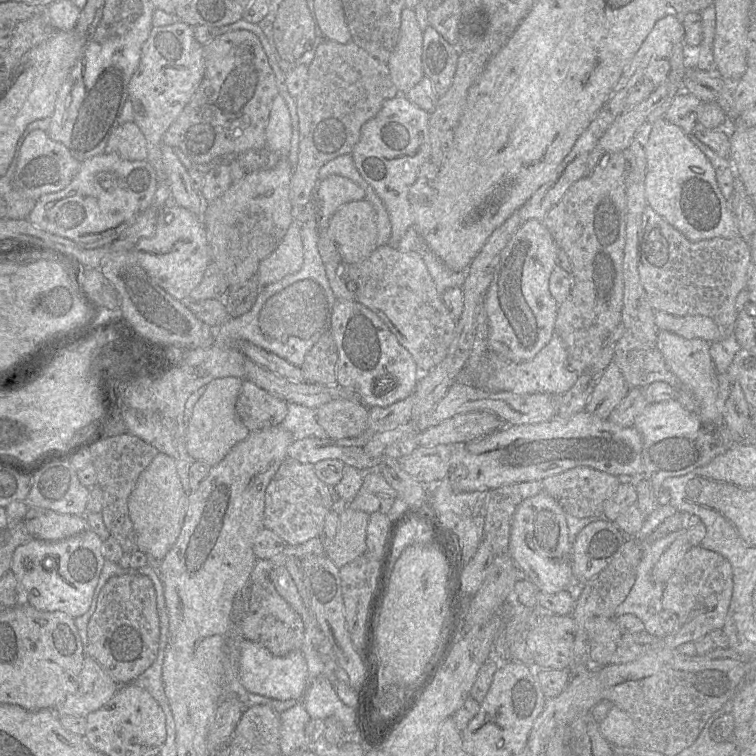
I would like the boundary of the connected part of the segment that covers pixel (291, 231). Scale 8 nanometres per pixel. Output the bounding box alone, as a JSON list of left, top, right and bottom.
[256,222,304,287]

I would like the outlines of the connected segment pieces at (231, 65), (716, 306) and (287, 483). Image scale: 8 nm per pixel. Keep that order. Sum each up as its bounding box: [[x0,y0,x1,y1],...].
[[163,30,280,169],[638,205,751,336],[263,458,333,545]]

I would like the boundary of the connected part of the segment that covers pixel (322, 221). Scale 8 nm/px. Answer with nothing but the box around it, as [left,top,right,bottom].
[315,175,366,231]

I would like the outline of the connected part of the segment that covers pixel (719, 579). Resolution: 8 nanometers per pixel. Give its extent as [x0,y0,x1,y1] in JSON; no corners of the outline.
[610,546,733,664]

